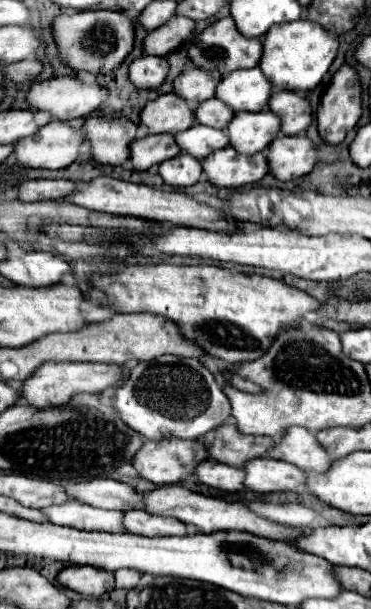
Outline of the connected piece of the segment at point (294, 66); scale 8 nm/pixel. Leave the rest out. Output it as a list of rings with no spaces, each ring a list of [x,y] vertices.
[[[307,19],[279,23],[277,27],[271,27],[271,31],[267,31],[263,37],[263,55],[259,67],[275,87],[283,87],[287,91],[311,91],[329,71],[337,49],[337,39],[323,27],[317,27],[317,23],[309,23]]]

